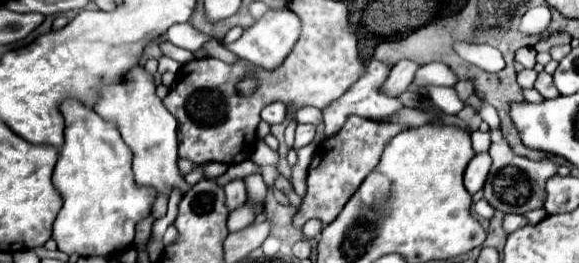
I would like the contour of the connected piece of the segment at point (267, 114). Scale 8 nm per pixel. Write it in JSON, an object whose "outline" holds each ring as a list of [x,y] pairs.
{"outline":[[[273,102],[261,112],[261,118],[267,124],[281,124],[285,120],[285,106],[281,102]]]}

